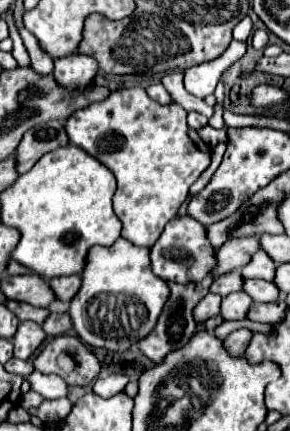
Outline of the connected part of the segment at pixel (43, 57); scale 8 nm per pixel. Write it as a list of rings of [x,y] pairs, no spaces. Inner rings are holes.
[[[26,28],[19,30],[21,38],[23,38],[23,44],[29,52],[29,58],[31,58],[31,68],[39,74],[51,74],[53,72],[53,58],[49,58],[49,54],[45,54],[45,50],[39,48],[35,36],[31,32],[27,32]]]

